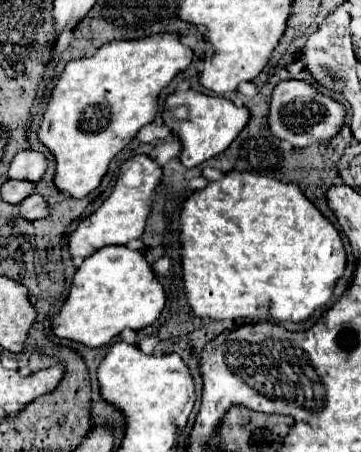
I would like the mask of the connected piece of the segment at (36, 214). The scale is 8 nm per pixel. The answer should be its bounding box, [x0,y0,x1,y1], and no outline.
[19,194,51,220]

